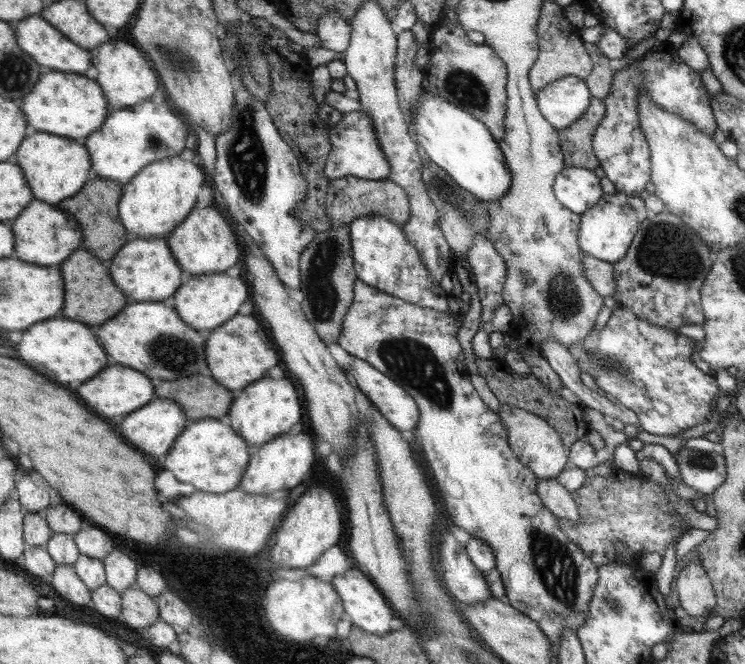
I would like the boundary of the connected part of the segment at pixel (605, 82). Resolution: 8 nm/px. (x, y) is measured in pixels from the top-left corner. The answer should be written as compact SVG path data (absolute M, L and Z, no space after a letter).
M585 43L590 58L593 59L593 72L585 78L593 98L605 99L612 88L615 70L610 68L610 58L596 43Z

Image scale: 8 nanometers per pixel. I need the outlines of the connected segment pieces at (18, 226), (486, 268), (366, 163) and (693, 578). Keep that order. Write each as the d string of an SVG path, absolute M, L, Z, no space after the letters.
M35 199L26 210L10 223L16 234L16 258L40 266L57 267L68 260L70 254L81 248L84 241L83 226L72 214L58 206Z
M474 235L472 247L464 258L472 266L482 305L479 326L490 322L494 311L504 305L503 288L507 279L506 261L484 235Z
M363 110L343 113L342 118L329 130L332 152L328 156L325 174L331 180L338 177L355 177L380 181L389 178L392 166L380 147L372 118Z
M692 559L677 580L680 606L685 612L700 617L717 605L710 577L700 559Z

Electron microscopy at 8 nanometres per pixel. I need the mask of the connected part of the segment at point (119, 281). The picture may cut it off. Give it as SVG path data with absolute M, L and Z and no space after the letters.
M166 238L130 239L107 265L113 281L124 291L130 302L169 302L185 278Z

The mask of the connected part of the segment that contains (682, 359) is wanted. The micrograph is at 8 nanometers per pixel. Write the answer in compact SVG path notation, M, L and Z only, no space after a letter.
M619 304L603 328L597 330L594 326L588 337L570 345L568 350L581 372L590 374L598 388L636 413L642 430L672 436L707 422L712 402L720 396L712 372L696 361L695 344L694 339L678 330L648 322Z

